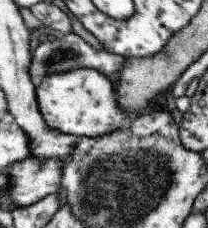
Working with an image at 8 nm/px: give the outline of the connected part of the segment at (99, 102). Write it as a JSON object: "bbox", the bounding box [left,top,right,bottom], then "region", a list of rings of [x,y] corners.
{"bbox":[34,68,130,138],"region":[[[77,68],[59,74],[43,75],[39,85],[34,88],[34,96],[39,114],[43,116],[45,124],[53,130],[58,130],[63,135],[73,137],[97,138],[110,134],[112,130],[127,125],[130,117],[126,113],[121,113],[117,107],[115,99],[115,86],[106,78],[105,75],[97,73],[93,68]]]}

